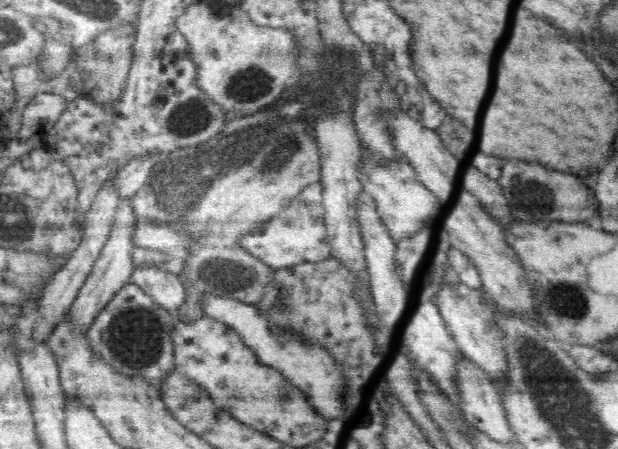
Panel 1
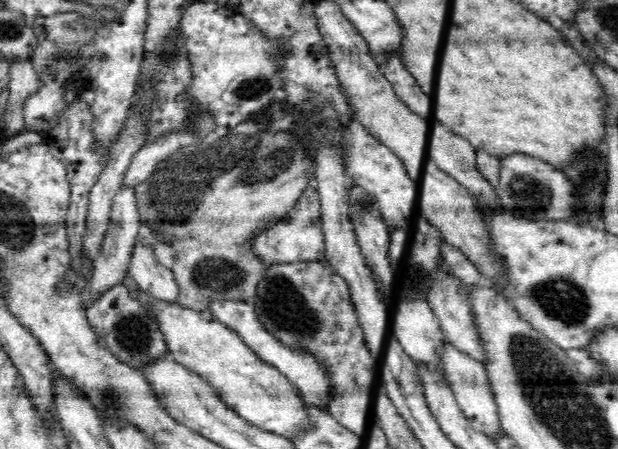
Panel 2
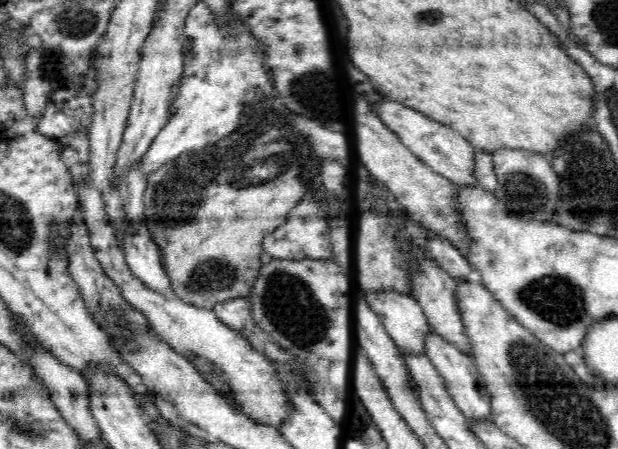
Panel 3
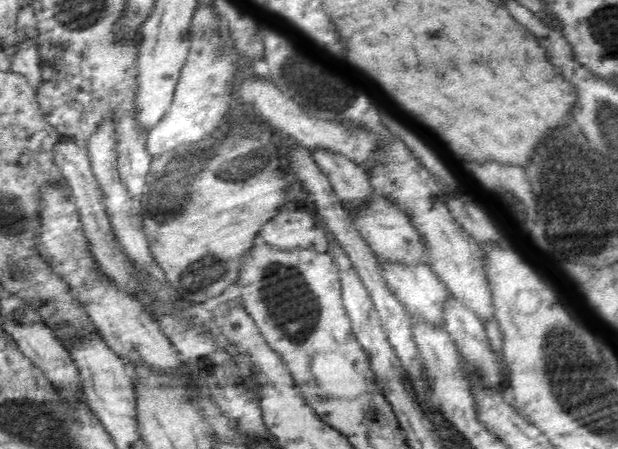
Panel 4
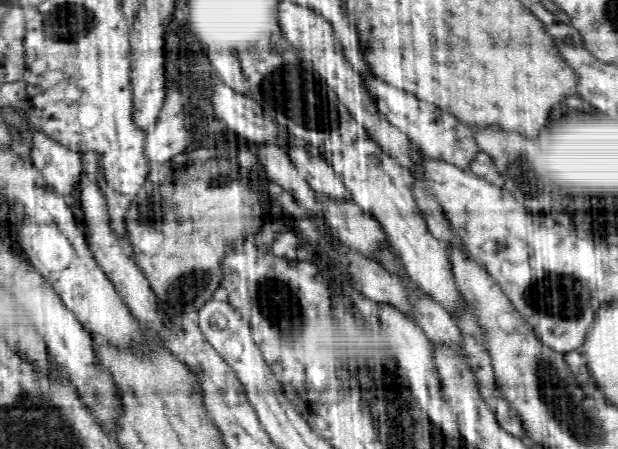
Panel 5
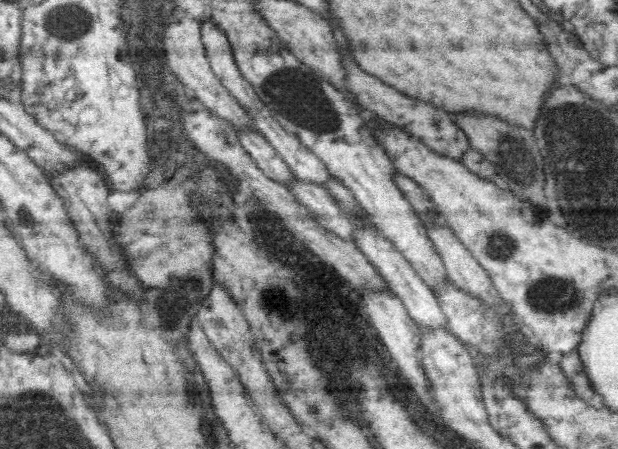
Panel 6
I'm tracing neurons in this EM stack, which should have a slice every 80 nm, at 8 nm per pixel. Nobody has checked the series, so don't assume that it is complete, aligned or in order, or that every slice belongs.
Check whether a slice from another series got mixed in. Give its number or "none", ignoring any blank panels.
none

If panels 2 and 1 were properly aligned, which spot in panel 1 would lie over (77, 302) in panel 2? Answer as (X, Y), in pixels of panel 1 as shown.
(79, 304)

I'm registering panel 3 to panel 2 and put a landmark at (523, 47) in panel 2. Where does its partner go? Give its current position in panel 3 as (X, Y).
(524, 50)

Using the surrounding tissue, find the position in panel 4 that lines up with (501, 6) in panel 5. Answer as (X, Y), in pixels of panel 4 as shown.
(486, 21)

